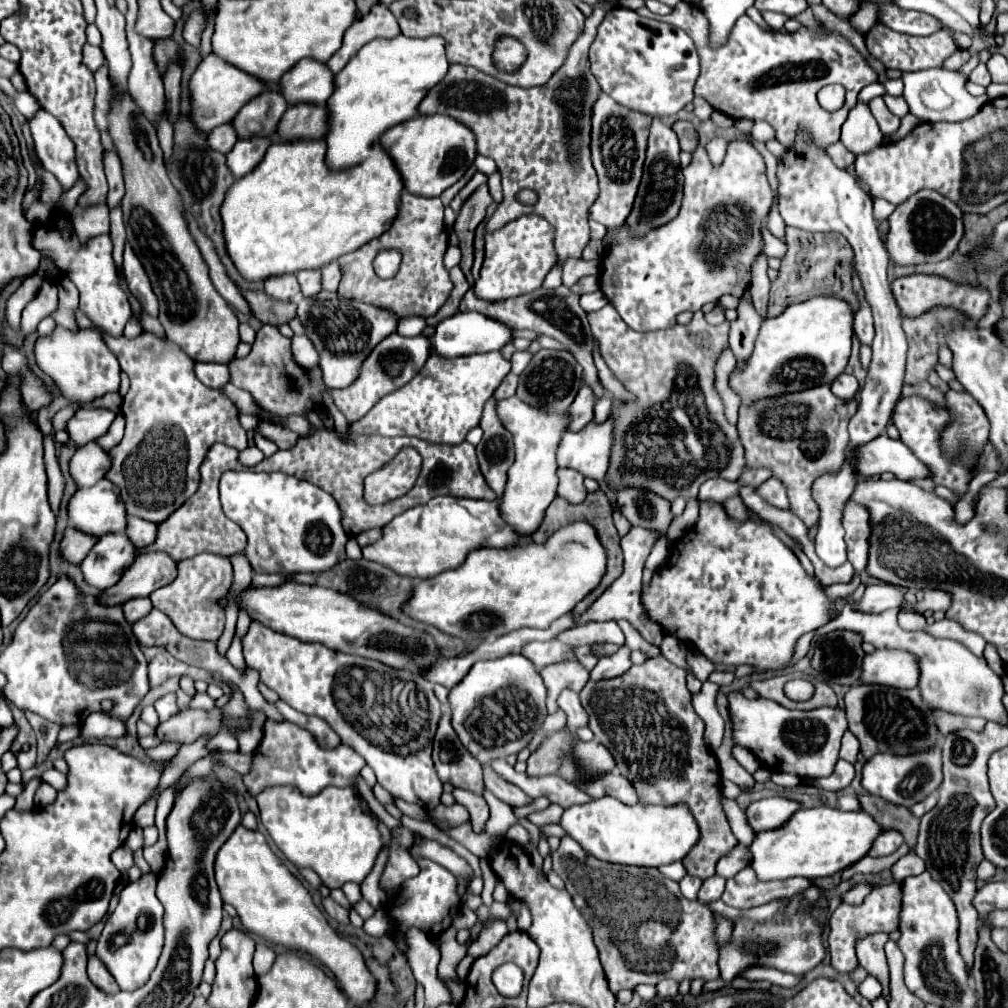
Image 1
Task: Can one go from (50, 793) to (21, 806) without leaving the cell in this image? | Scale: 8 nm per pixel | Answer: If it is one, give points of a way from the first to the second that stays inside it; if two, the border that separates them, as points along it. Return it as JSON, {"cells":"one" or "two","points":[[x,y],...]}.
{"cells":"two","points":[[35,807],[34,794],[36,793],[38,786],[40,786],[40,784],[42,784],[43,781]]}

